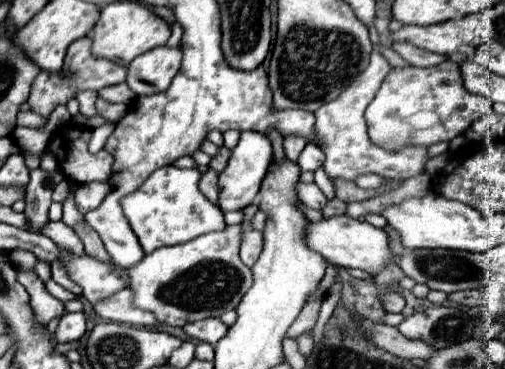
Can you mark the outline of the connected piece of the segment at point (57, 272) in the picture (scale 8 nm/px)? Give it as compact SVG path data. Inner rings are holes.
M56 260L51 264L51 275L52 279L59 284L59 286L63 286L65 290L69 290L69 292L73 292L73 294L81 294L83 290L79 288L79 284L75 284L69 276L67 276L67 268L63 265L63 260Z

